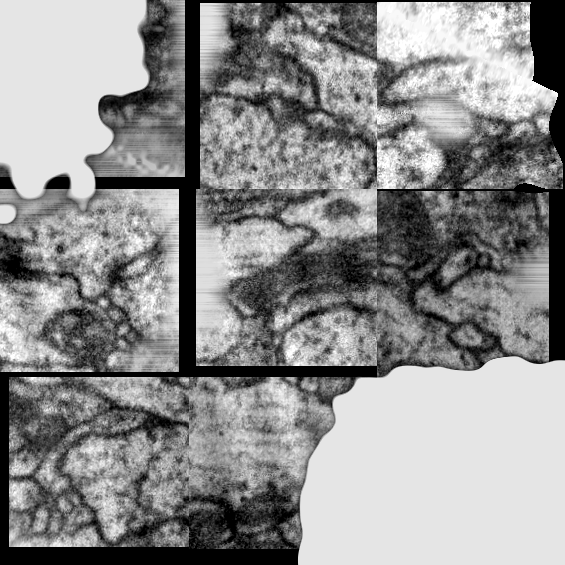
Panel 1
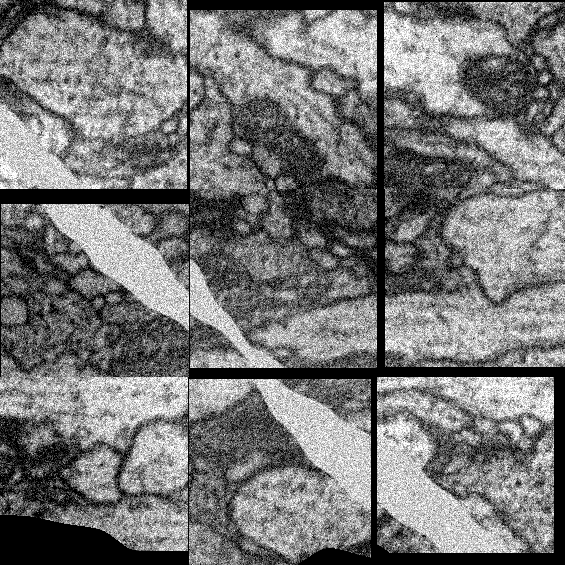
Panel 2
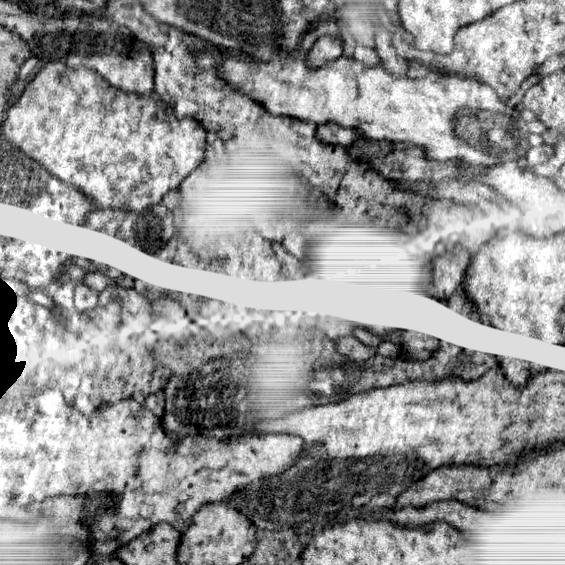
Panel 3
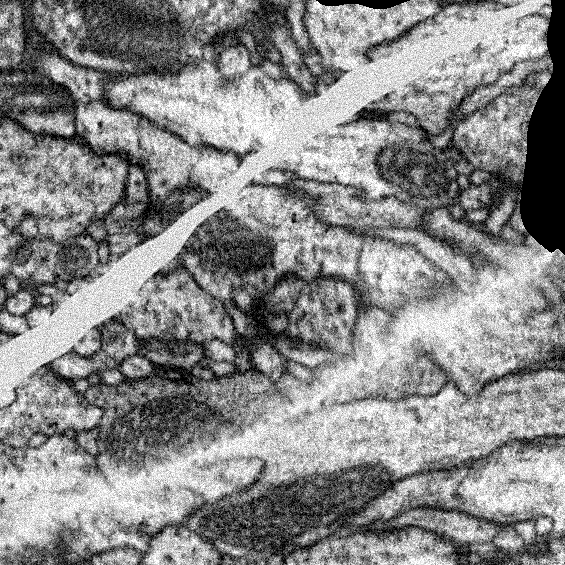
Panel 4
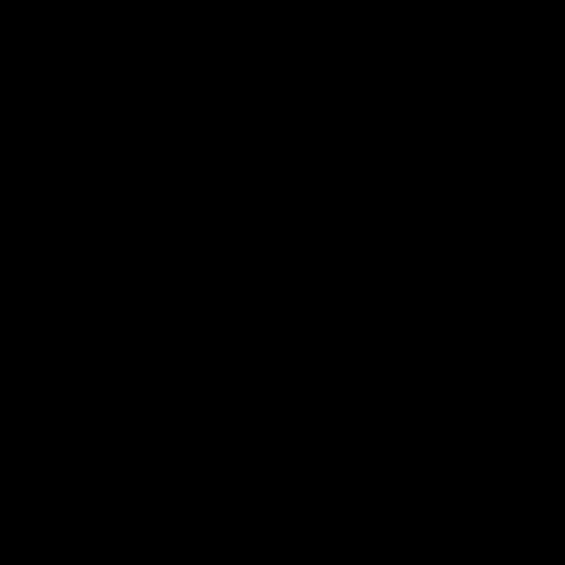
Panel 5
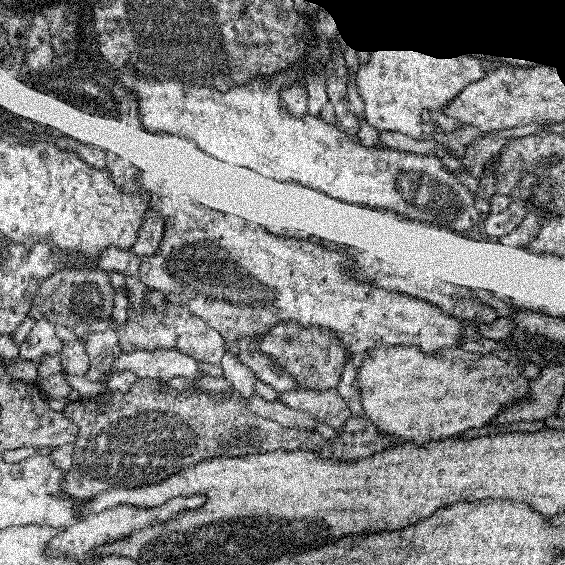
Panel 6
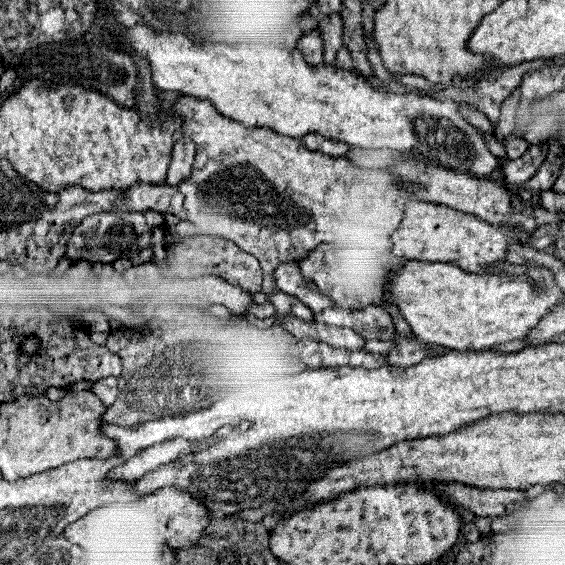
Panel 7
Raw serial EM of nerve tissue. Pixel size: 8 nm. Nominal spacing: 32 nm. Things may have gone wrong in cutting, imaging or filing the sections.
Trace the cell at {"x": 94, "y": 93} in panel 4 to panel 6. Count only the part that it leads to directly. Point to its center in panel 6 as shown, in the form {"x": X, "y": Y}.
{"x": 229, "y": 271}

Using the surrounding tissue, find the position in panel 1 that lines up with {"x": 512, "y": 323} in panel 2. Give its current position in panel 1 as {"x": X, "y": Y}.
{"x": 491, "y": 19}

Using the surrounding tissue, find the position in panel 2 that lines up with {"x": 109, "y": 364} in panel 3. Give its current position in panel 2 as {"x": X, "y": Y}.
{"x": 52, "y": 324}

